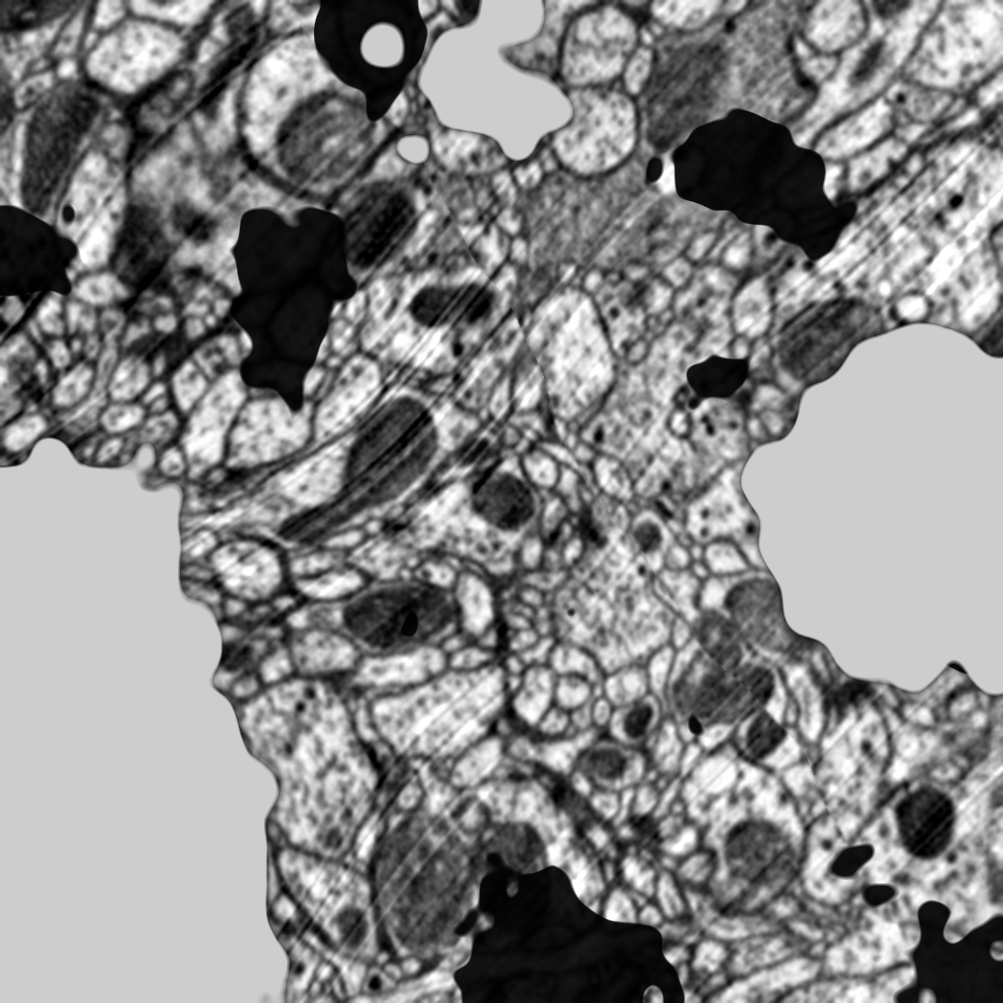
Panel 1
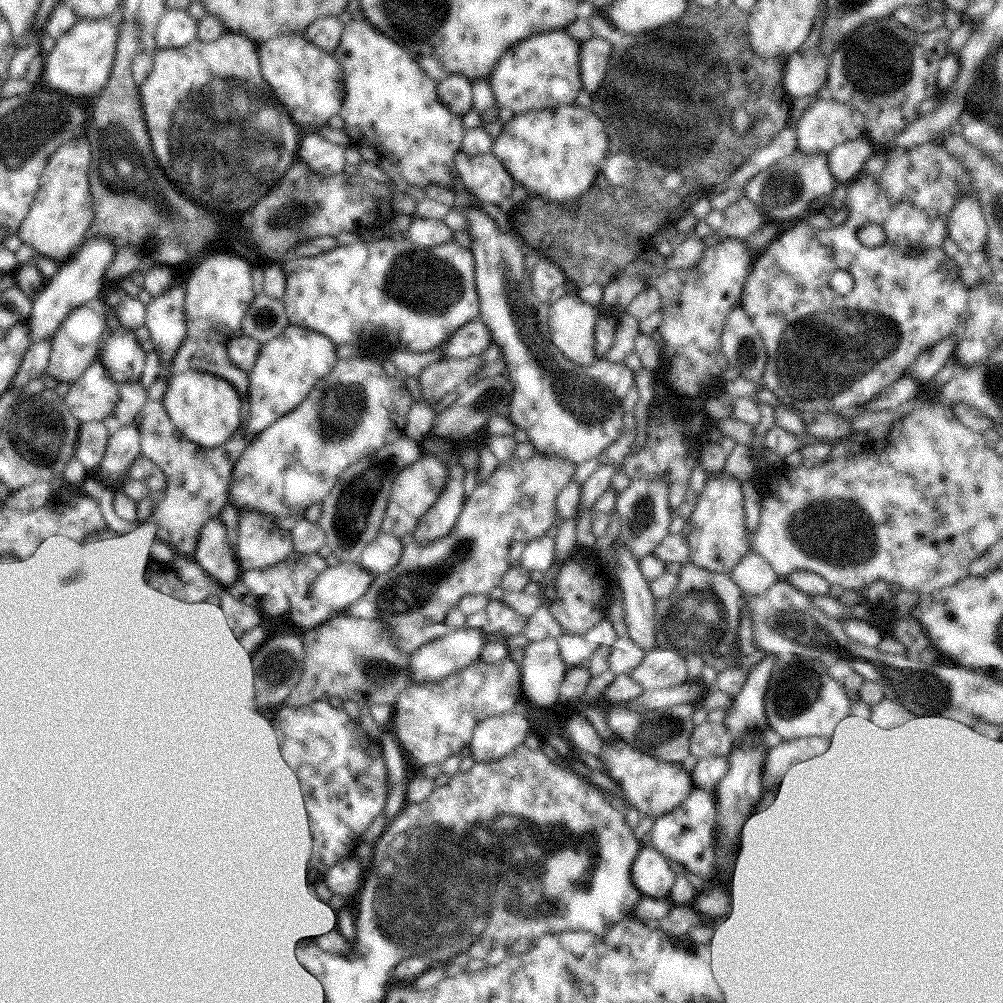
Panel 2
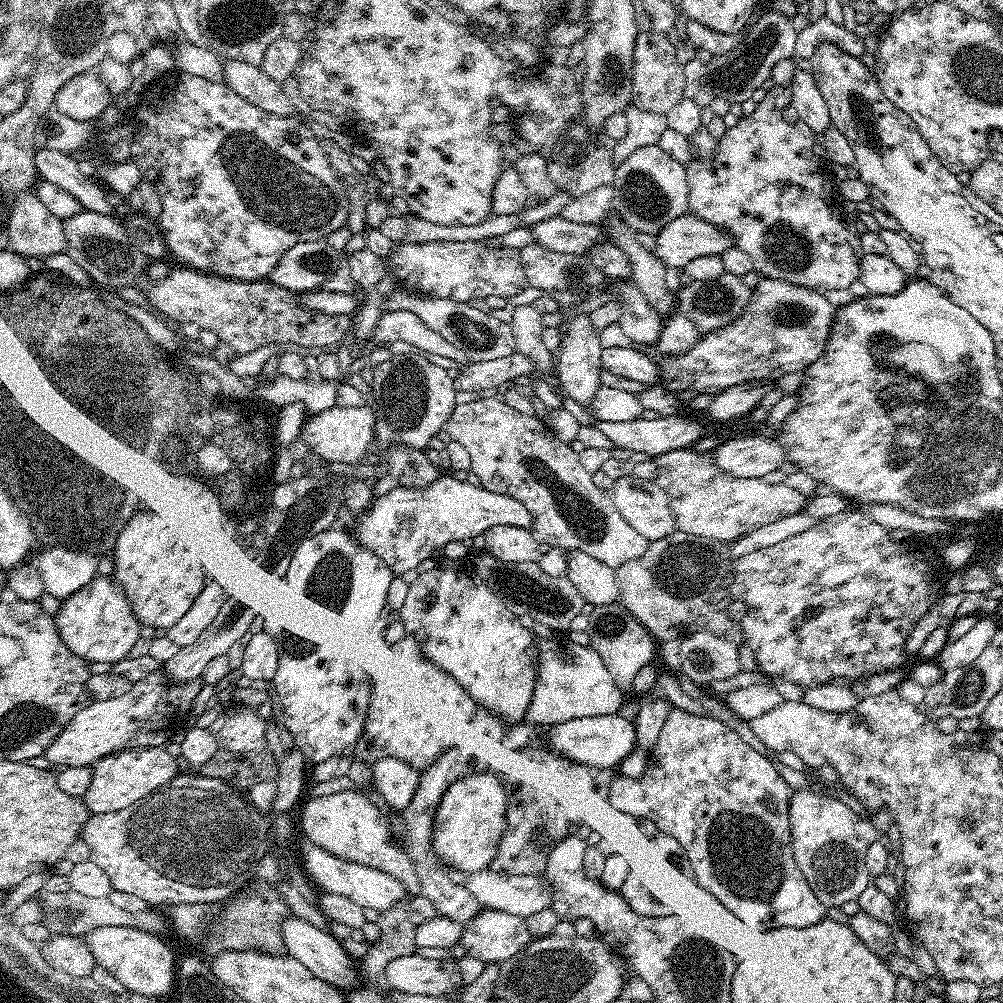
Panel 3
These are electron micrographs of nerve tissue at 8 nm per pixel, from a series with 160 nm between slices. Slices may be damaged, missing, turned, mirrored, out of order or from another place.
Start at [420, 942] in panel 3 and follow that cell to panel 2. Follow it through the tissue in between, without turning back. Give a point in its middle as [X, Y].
[125, 360]

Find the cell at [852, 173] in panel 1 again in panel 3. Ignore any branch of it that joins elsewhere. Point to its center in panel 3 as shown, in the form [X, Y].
[61, 201]

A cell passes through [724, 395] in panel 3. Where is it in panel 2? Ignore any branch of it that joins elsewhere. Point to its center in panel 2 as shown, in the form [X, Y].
[584, 737]

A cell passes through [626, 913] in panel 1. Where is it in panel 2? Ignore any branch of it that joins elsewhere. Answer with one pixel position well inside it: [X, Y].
[652, 873]

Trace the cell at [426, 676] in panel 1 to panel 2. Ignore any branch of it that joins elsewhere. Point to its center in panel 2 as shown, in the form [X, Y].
[440, 658]

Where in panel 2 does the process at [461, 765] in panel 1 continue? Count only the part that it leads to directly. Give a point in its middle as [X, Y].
[495, 738]

